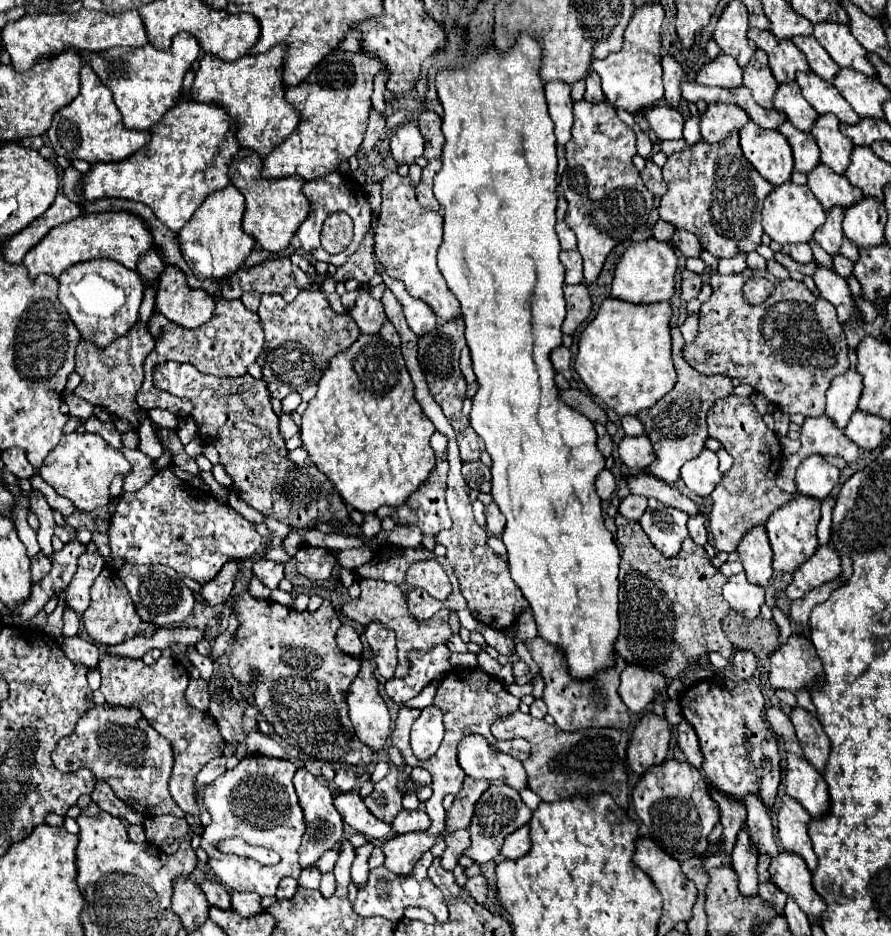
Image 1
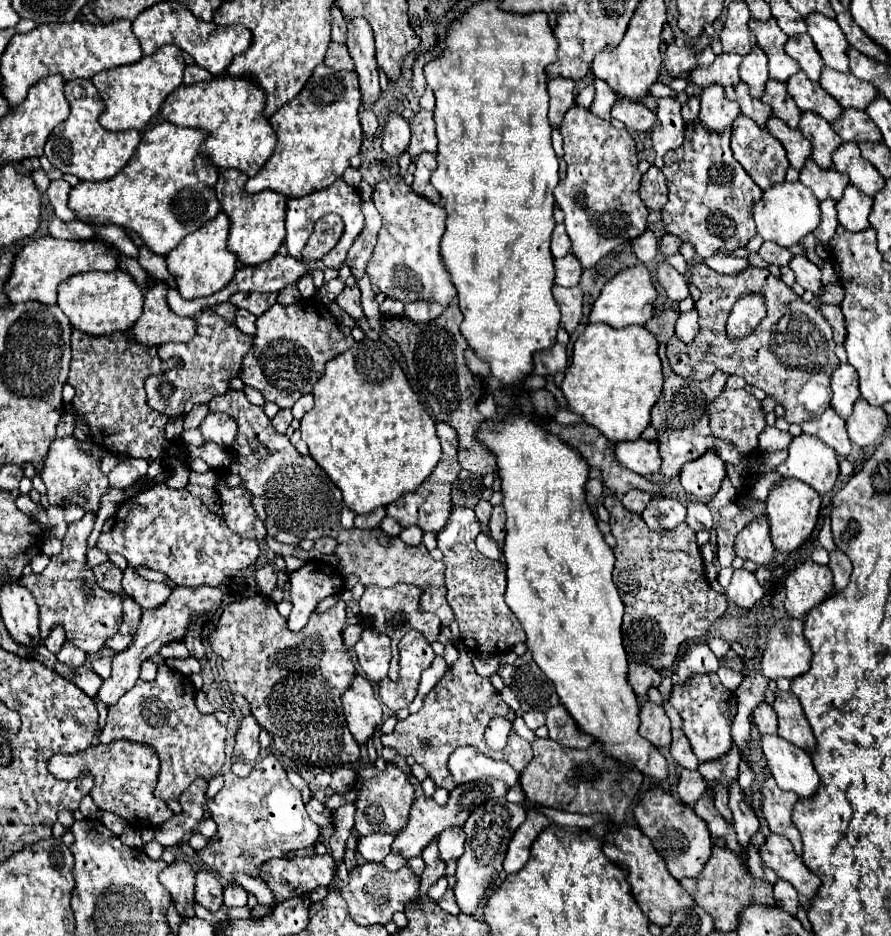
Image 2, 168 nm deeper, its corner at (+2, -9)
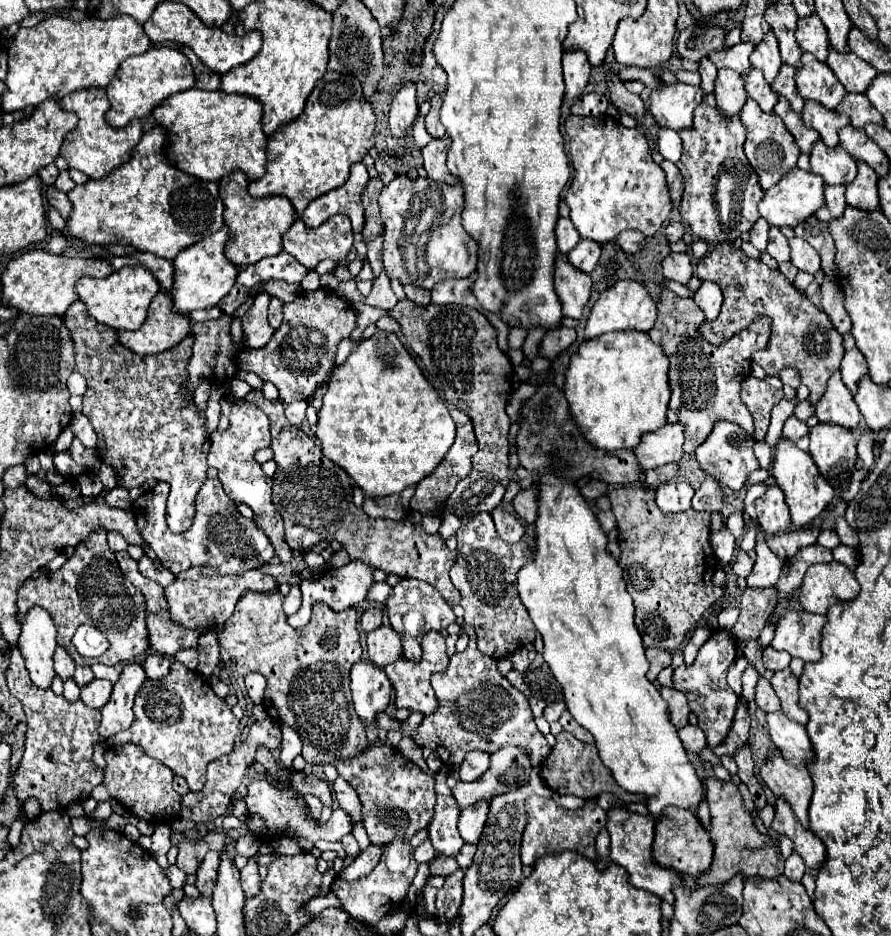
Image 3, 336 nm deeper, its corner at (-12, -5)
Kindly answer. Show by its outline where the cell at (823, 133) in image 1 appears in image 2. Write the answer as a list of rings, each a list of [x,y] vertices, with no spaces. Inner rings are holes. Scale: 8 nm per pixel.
[[[803,112],[799,130],[811,142],[811,158],[817,162],[817,166],[829,170],[833,166],[833,152],[843,144],[843,140],[833,132],[831,124],[813,112]]]

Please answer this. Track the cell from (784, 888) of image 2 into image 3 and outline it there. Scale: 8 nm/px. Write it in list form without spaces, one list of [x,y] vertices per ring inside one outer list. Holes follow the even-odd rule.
[[[793,850],[793,854],[785,860],[785,876],[791,878],[791,880],[801,880],[801,876],[805,874],[805,864],[803,864],[803,858]]]

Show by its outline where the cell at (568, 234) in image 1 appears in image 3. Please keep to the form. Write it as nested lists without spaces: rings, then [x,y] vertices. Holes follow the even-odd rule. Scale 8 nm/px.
[[[559,218],[557,220],[555,236],[557,236],[557,248],[563,254],[567,254],[571,248],[575,248],[575,244],[581,240],[577,228],[573,226],[573,222],[569,218]]]

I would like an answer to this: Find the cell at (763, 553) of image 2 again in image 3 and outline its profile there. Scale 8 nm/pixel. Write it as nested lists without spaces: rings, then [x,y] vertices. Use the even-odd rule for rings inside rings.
[[[769,486],[765,494],[755,500],[755,510],[757,510],[759,524],[767,536],[785,532],[791,526],[785,494],[779,486]]]

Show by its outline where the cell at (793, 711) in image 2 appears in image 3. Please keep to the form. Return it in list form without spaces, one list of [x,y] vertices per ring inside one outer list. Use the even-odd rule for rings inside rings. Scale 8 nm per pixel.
[[[785,668],[785,670],[777,670],[775,674],[773,674],[773,678],[771,678],[771,686],[773,686],[773,690],[775,690],[775,694],[779,696],[779,700],[781,700],[781,708],[783,708],[783,712],[791,718],[791,720],[795,720],[795,722],[799,722],[799,724],[807,724],[807,712],[805,710],[801,710],[799,708],[799,680],[791,674],[791,670],[789,668]]]

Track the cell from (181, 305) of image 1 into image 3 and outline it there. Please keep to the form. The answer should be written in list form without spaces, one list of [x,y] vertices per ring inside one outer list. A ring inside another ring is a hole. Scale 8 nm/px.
[[[159,292],[149,306],[145,324],[135,332],[117,332],[117,340],[143,356],[173,348],[189,334],[189,318],[173,314],[171,306],[171,296]]]

